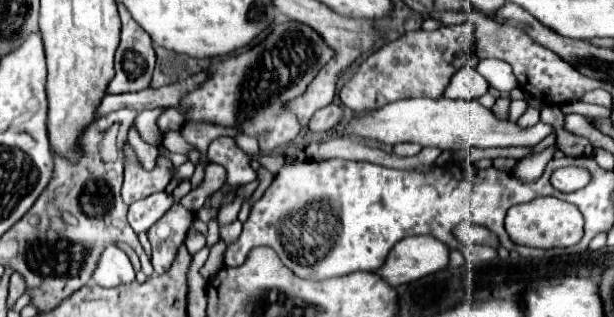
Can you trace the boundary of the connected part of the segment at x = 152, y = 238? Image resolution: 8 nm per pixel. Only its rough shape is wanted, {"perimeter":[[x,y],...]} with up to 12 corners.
{"perimeter":[[175,206],[149,228],[151,264],[163,274],[191,228],[191,212]]}

